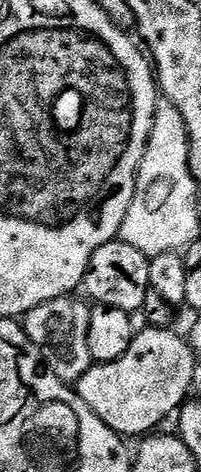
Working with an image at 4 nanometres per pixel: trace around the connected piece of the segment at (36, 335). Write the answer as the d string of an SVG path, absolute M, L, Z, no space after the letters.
M68 295L33 307L22 318L21 324L29 339L43 352L43 359L66 385L74 386L93 364L89 351L89 319L92 306L86 300L78 301L78 296Z

